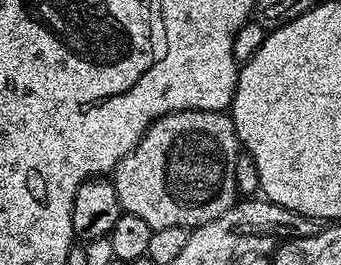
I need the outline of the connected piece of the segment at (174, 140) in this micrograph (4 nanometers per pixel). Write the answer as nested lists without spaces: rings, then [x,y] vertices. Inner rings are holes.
[[[181,110],[157,118],[146,134],[112,171],[123,211],[140,216],[154,230],[203,226],[232,208],[239,197],[236,160],[240,143],[229,113]]]

